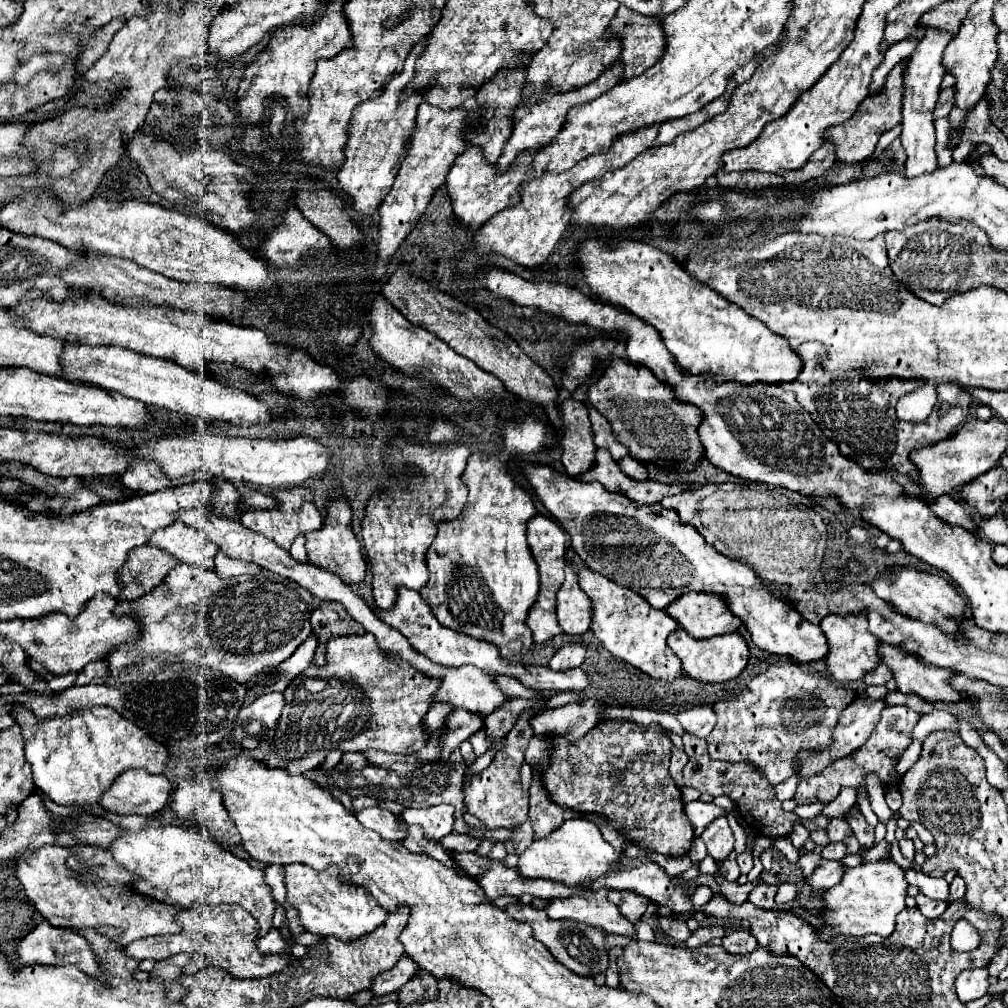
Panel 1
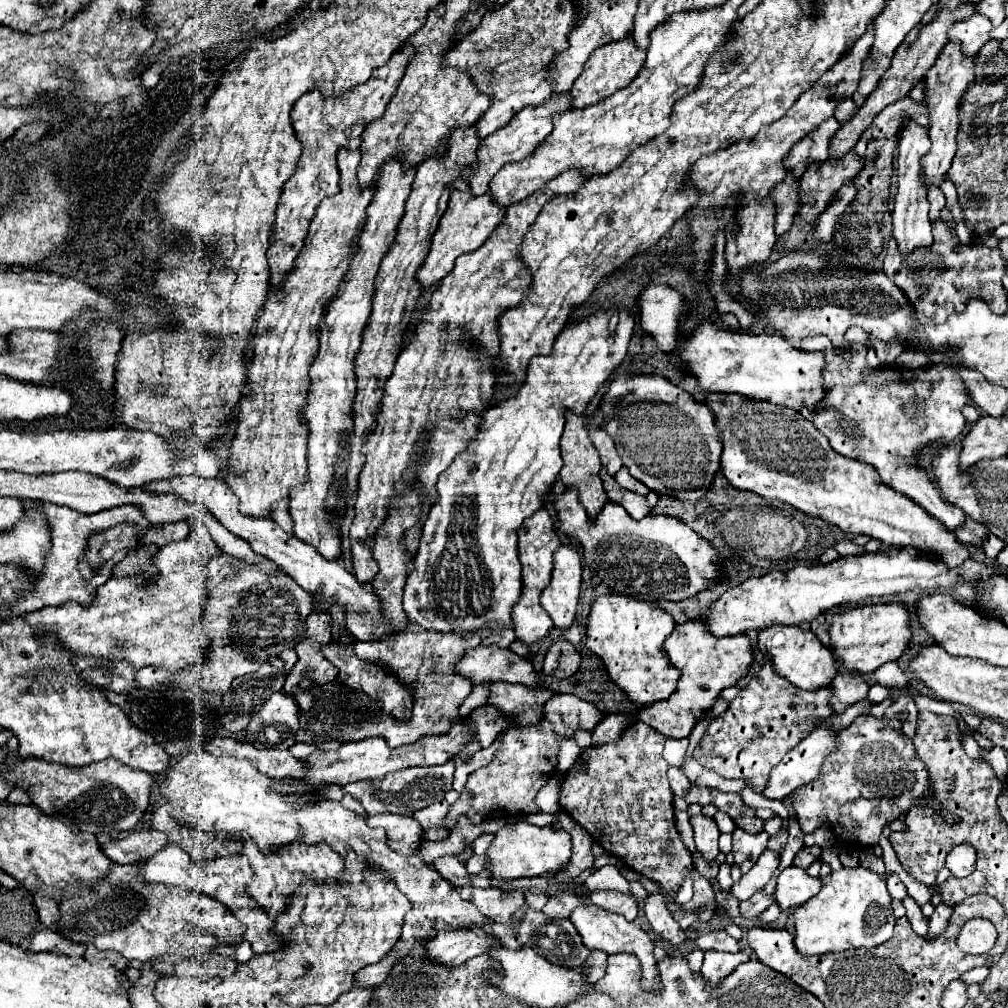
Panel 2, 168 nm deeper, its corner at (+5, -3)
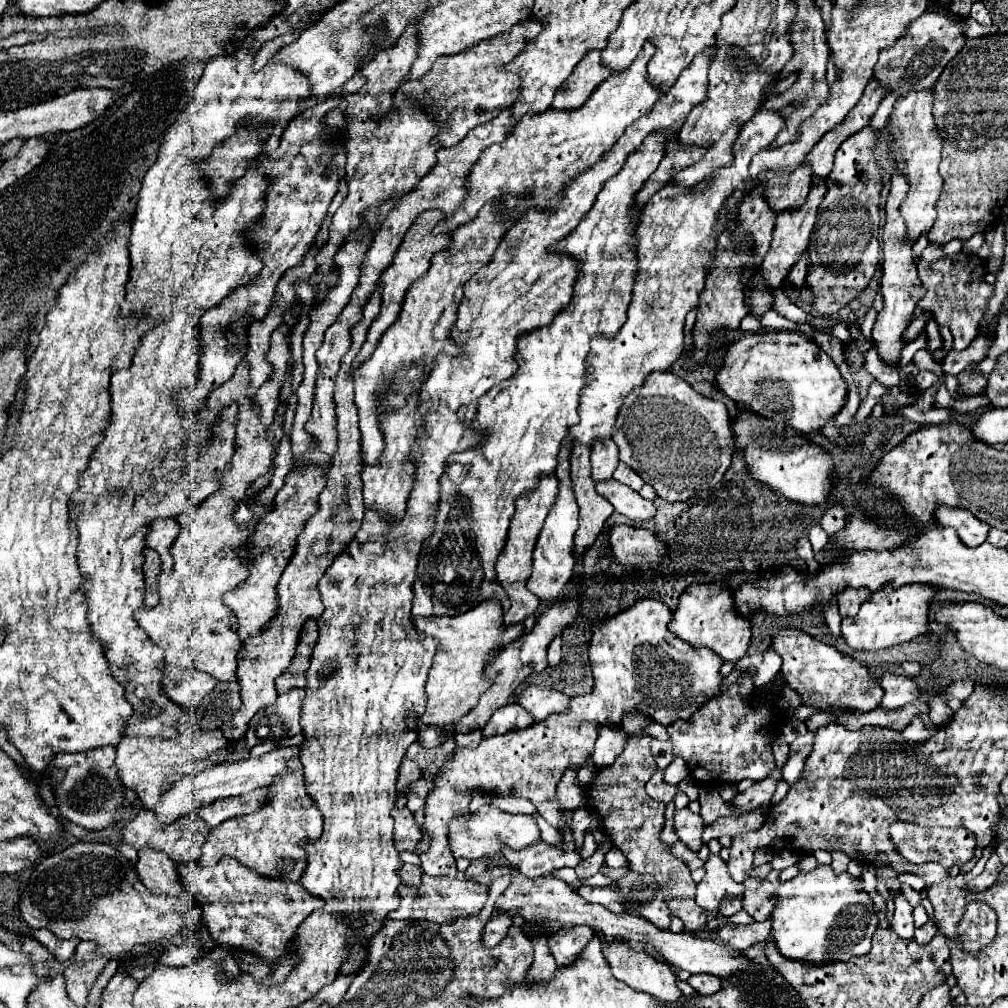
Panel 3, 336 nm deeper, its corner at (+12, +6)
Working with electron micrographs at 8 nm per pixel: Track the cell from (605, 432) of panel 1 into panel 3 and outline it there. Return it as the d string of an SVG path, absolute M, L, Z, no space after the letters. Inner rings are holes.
M606 441L606 443L596 443L590 455L592 461L592 479L594 483L600 481L608 481L612 479L612 473L618 465L618 447L614 441Z

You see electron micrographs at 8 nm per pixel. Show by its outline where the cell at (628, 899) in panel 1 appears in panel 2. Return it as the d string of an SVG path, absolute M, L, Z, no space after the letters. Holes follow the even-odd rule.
M597 890L593 892L591 896L591 902L603 910L609 910L609 912L615 912L615 914L623 914L629 922L637 918L637 902L623 894L623 892L615 892L615 890Z

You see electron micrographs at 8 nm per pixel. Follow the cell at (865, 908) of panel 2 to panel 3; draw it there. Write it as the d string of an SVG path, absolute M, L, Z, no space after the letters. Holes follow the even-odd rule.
M830 865L816 867L810 873L800 873L792 881L778 885L772 895L776 897L772 941L784 957L812 965L828 965L868 953L878 917L868 893L856 891L854 879L848 873L834 875Z

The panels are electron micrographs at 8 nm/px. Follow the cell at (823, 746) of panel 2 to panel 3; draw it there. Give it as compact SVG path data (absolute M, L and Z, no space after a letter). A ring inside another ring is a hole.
M774 769L766 779L754 783L746 791L742 791L734 799L730 799L730 805L734 805L736 809L740 809L740 815L750 813L750 811L754 811L754 809L758 809L762 805L768 805L780 779L782 779L782 771Z

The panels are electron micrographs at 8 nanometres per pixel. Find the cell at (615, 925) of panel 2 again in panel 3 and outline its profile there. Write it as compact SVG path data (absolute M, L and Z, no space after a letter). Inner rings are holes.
M612 943L608 945L608 963L610 963L612 975L616 975L620 981L628 983L638 991L644 991L656 997L664 1005L676 1005L682 999L682 991L676 985L676 971L668 963L654 959L646 951L634 951L632 947L628 947L628 943Z

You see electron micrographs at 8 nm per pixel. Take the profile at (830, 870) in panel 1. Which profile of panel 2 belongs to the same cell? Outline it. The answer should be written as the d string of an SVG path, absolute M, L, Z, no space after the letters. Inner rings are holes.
M789 866L785 868L777 878L777 890L775 890L775 902L781 906L781 910L799 906L807 902L807 898L819 894L821 876L809 876L805 868Z

